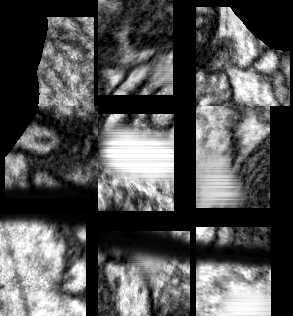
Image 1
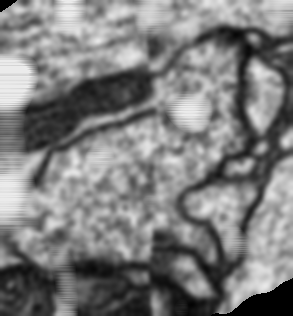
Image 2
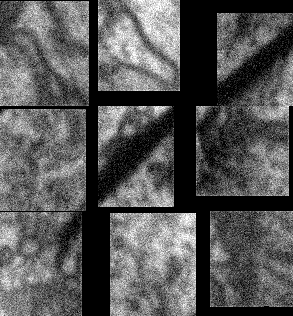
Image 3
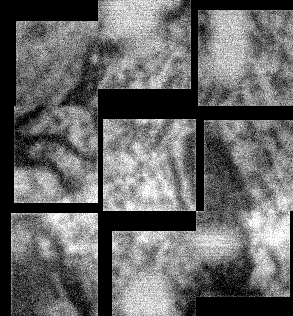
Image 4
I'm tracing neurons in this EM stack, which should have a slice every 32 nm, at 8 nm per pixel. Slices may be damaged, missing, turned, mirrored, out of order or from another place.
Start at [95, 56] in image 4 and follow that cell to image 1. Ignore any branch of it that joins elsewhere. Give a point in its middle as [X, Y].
[80, 276]

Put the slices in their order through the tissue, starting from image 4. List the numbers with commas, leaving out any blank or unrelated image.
4, 2, 3, 1

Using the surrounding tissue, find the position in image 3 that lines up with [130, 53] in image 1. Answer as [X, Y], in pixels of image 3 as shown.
[215, 273]

